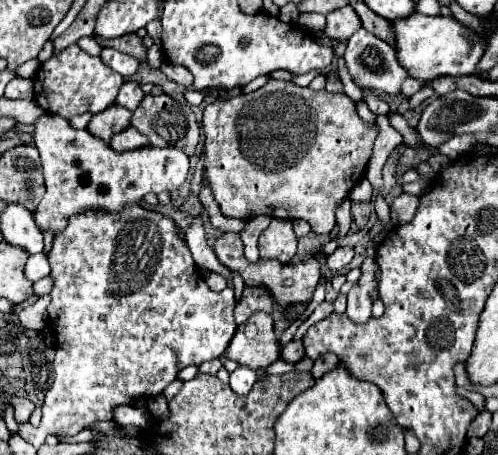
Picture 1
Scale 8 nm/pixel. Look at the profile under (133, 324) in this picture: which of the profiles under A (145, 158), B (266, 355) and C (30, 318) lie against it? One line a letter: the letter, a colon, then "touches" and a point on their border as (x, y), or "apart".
A: touches (92, 209)
B: touches (227, 347)
C: touches (46, 309)

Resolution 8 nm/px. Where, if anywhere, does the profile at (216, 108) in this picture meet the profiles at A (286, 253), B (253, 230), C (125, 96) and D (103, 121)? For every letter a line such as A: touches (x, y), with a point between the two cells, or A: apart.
A: touches (282, 218)
B: touches (259, 215)
C: apart
D: apart

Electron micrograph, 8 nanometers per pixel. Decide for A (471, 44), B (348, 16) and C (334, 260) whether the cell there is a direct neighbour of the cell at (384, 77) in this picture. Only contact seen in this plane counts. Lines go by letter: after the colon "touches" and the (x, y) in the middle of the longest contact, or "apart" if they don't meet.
A: touches (399, 61)
B: touches (353, 34)
C: apart

